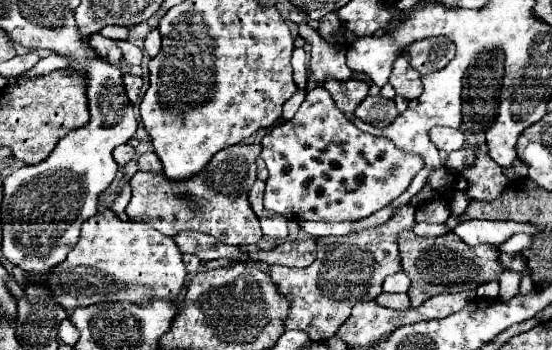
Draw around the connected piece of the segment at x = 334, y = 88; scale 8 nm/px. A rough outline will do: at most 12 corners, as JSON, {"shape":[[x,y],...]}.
{"shape":[[350,78],[324,86],[344,114],[368,96],[368,82]]}

